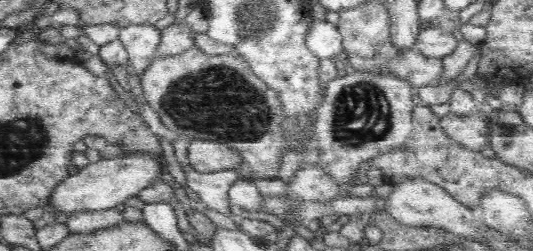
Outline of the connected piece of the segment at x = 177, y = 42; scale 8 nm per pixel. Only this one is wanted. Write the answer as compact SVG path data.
M185 20L165 27L161 30L160 42L150 61L159 58L160 55L182 54L182 52L196 47L194 36L195 32Z

